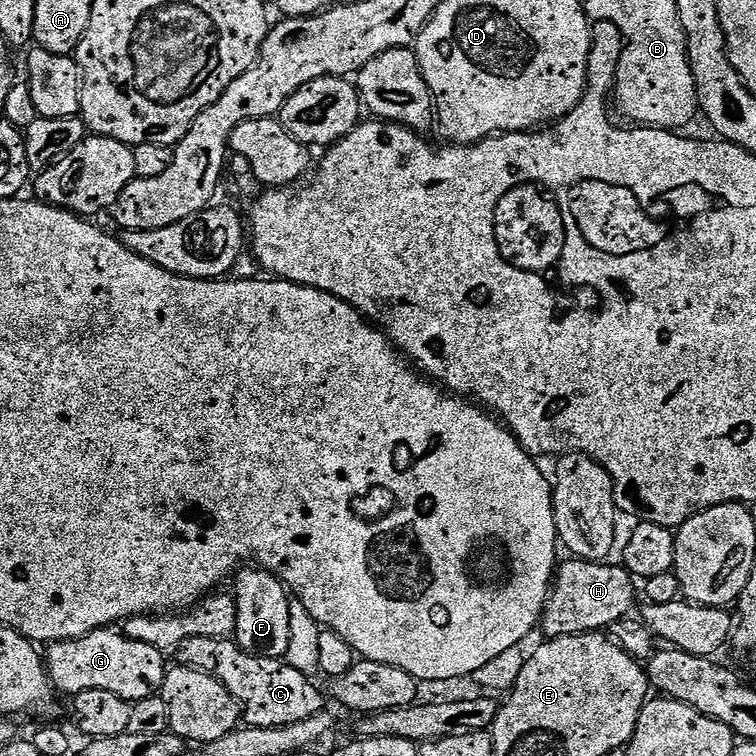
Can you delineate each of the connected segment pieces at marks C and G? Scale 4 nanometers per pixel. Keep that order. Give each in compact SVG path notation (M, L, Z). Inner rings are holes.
M199 636L198 638L190 638L185 640L178 649L178 657L180 656L179 663L181 665L196 668L200 672L208 672L212 676L216 676L222 682L222 686L226 686L230 690L230 694L239 703L242 709L242 720L245 725L249 728L277 728L278 726L290 726L296 722L306 722L308 718L314 718L319 712L325 711L326 704L324 704L324 696L319 692L318 689L312 685L313 681L306 674L302 674L298 670L294 670L294 666L290 666L283 659L272 660L268 656L253 656L251 652L242 650L240 645L236 643L235 639L232 638L217 638L214 636Z
M119 627L99 628L77 640L63 640L46 652L46 667L55 691L76 697L82 690L110 690L133 702L157 695L164 687L165 653L138 642Z

